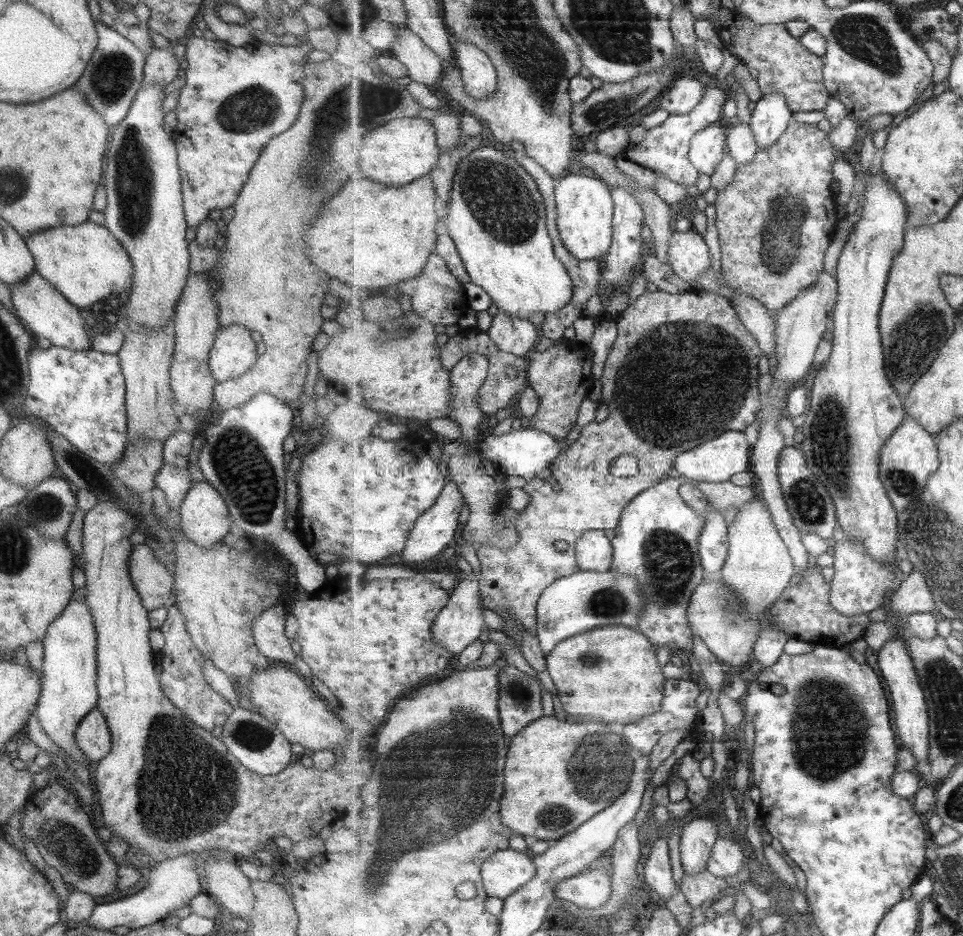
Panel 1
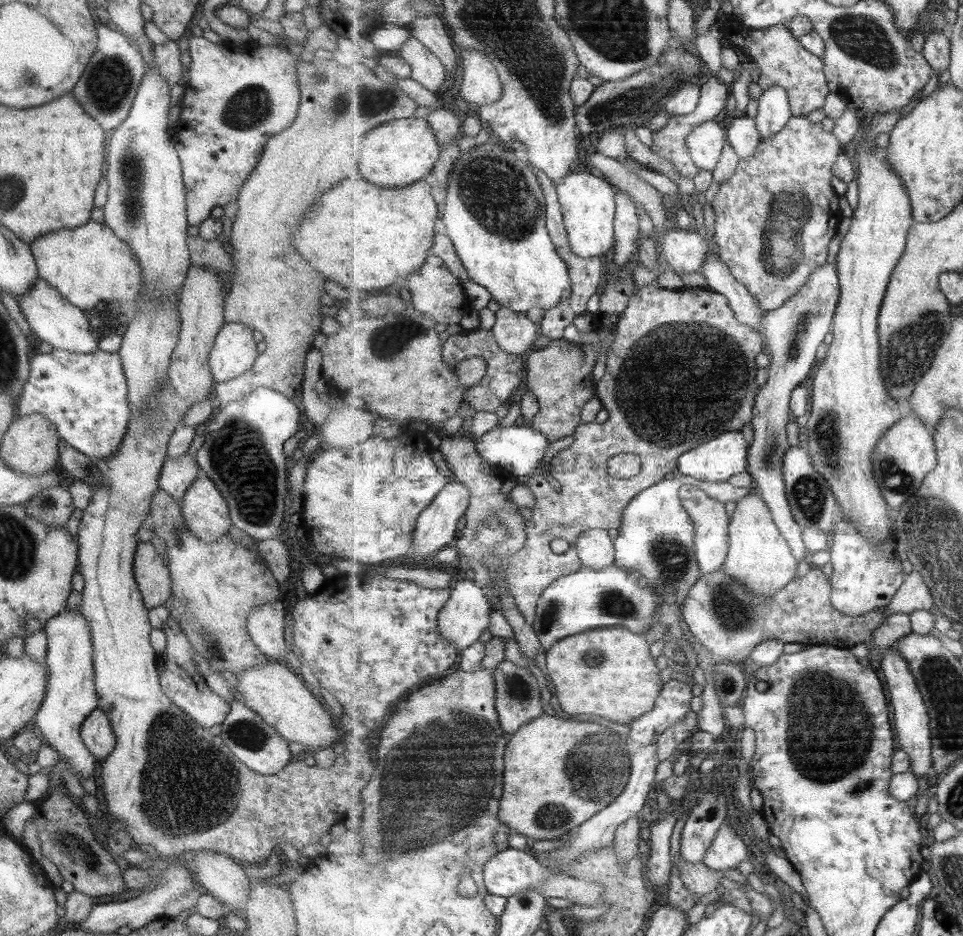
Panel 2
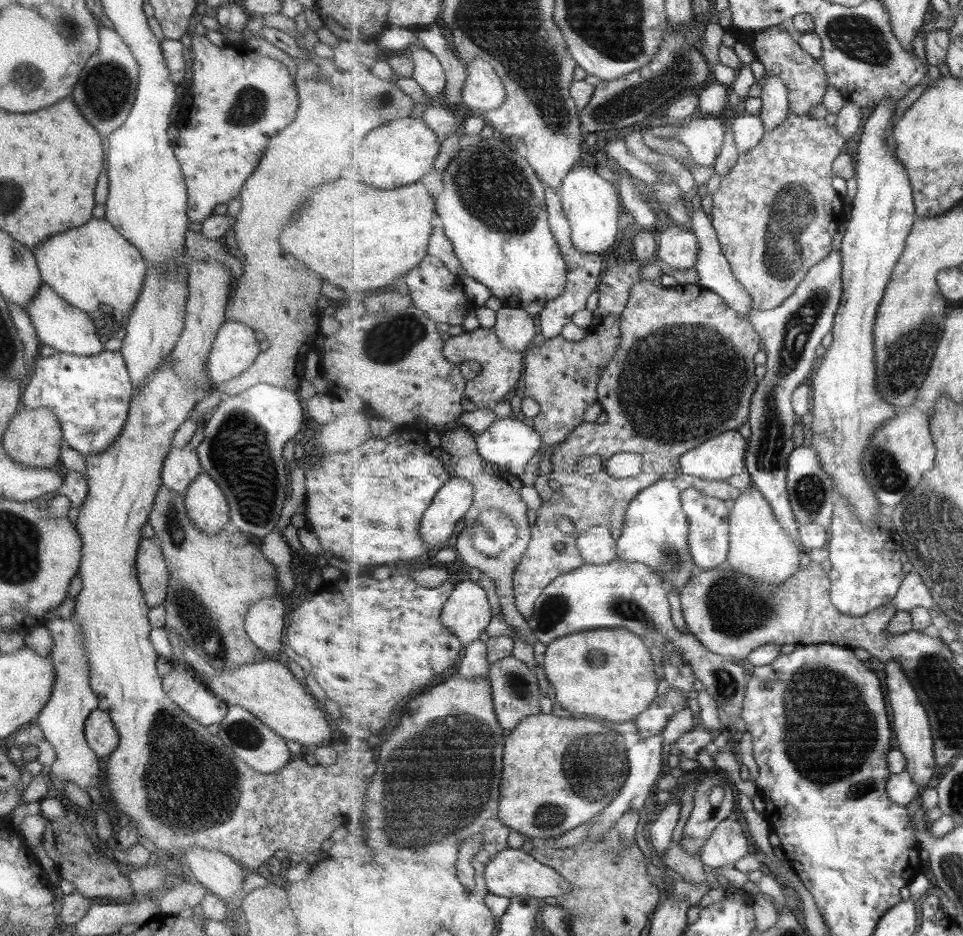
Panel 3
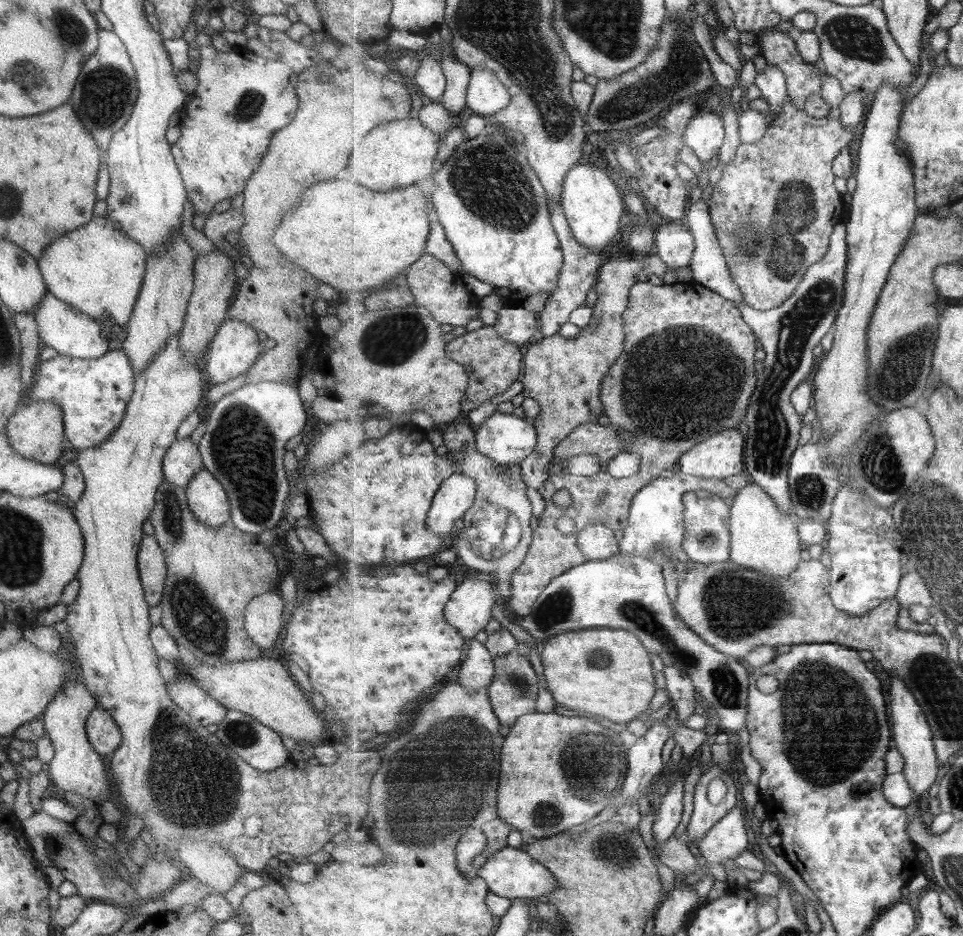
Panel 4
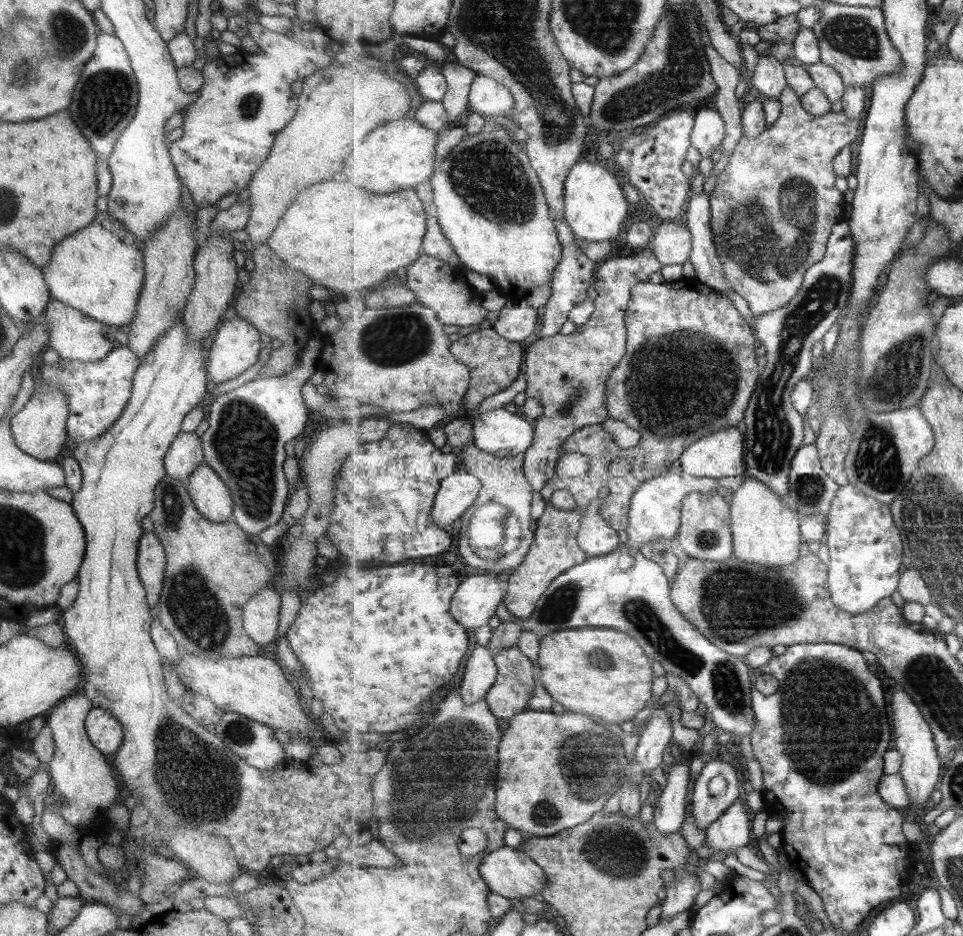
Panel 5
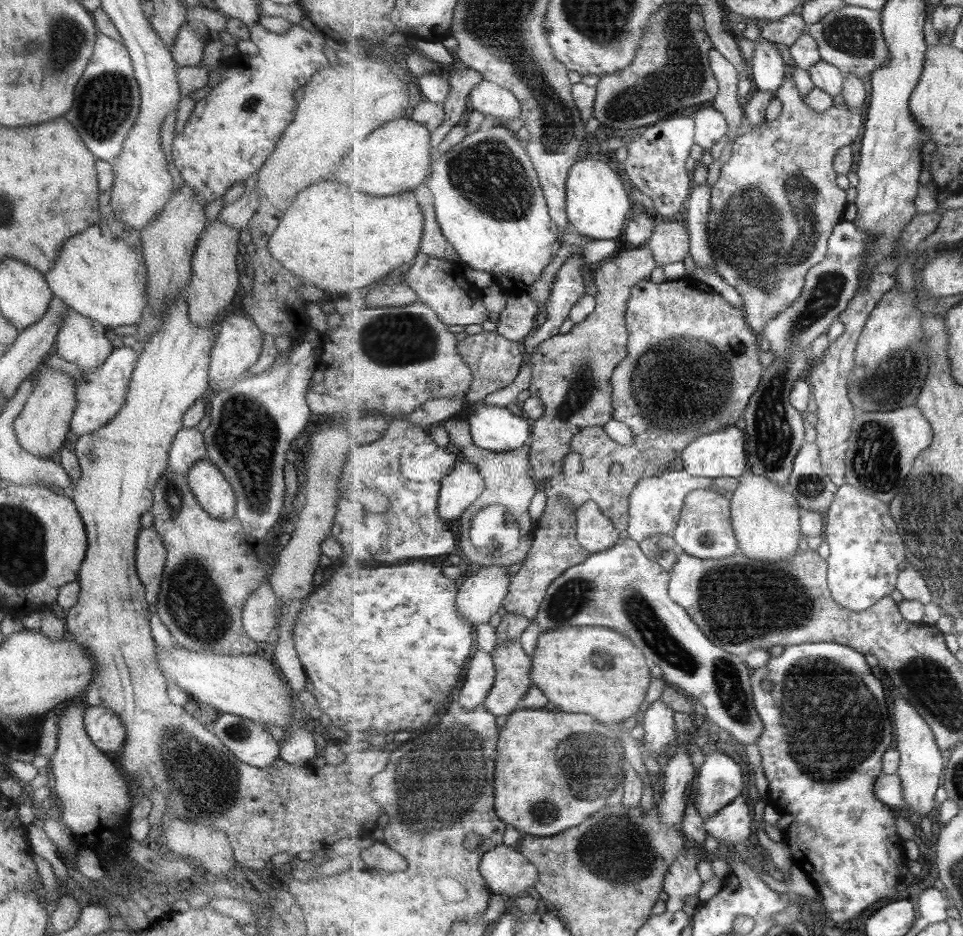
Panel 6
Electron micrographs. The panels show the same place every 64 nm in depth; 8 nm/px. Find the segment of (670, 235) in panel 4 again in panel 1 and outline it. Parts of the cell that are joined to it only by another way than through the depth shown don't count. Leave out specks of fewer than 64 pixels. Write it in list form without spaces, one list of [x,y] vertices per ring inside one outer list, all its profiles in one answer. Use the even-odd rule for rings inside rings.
[[[695,230],[689,232],[676,232],[670,242],[670,266],[678,277],[685,282],[695,282],[699,280],[703,274],[711,273],[711,250],[707,246],[707,242],[703,240],[703,235],[698,234]]]

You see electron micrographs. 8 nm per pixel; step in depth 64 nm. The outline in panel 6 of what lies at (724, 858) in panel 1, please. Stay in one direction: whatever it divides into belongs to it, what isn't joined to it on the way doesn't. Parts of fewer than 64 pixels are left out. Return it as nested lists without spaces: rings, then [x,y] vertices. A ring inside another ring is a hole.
[[[738,796],[729,807],[725,807],[721,809],[721,811],[717,812],[717,815],[711,819],[707,819],[704,822],[704,827],[706,832],[711,835],[711,837],[715,837],[721,846],[723,846],[724,853],[724,844],[743,844],[747,843],[749,840],[749,836],[754,834],[754,830],[751,830],[751,826],[755,826],[754,822],[754,814],[751,814],[751,806],[747,804],[747,798],[745,796]]]

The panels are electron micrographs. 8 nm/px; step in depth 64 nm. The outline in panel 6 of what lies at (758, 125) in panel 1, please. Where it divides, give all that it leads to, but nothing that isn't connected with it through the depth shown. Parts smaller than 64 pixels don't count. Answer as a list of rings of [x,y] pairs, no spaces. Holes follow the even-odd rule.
[[[762,38],[755,41],[756,49],[751,62],[751,77],[758,92],[778,92],[787,77],[788,66],[781,58],[777,43]]]

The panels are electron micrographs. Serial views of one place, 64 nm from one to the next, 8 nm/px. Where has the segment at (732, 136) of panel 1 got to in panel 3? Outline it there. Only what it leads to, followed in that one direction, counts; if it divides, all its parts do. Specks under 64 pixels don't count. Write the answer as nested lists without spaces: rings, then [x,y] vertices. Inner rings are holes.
[[[737,110],[732,122],[732,133],[740,152],[749,152],[761,143],[766,130],[760,115],[751,115]]]

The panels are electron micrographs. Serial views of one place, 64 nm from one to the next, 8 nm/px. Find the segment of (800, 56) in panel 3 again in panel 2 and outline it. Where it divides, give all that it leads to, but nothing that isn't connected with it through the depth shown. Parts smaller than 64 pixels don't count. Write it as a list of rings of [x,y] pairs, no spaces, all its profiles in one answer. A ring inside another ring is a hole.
[[[731,14],[727,22],[730,22],[729,26],[722,25],[723,38],[737,47],[737,50],[741,50],[749,61],[759,68],[757,82],[763,91],[774,86],[784,88],[788,92],[794,116],[807,117],[824,108],[830,93],[824,60],[809,52],[801,41],[795,38],[789,26],[779,24],[764,29],[748,28],[742,22],[737,22],[734,14]]]

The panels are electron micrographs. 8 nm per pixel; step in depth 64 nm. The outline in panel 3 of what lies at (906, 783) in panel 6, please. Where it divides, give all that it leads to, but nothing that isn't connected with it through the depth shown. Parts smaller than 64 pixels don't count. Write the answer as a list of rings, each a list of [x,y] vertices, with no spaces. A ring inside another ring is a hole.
[[[889,661],[885,665],[887,676],[887,688],[889,690],[889,702],[893,710],[893,726],[897,748],[905,753],[908,760],[907,771],[911,773],[915,784],[923,791],[927,781],[933,778],[936,766],[936,752],[934,751],[934,738],[932,724],[925,705],[921,702],[919,693],[913,686],[905,669],[897,661]]]

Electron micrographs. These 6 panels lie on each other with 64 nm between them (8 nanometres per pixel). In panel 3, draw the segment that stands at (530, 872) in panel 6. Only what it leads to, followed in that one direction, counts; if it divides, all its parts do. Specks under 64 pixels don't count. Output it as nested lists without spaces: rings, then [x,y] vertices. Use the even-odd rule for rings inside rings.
[[[509,848],[487,865],[485,878],[491,894],[512,899],[519,895],[536,896],[537,898],[558,898],[573,892],[573,886],[554,868],[539,862],[530,853],[521,849]]]

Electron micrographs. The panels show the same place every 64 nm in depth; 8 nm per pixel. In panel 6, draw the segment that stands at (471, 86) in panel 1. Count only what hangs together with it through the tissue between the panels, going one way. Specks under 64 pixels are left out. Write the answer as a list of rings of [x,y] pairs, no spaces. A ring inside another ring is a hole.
[[[483,79],[470,92],[470,101],[475,111],[498,118],[520,118],[520,100],[508,88]]]

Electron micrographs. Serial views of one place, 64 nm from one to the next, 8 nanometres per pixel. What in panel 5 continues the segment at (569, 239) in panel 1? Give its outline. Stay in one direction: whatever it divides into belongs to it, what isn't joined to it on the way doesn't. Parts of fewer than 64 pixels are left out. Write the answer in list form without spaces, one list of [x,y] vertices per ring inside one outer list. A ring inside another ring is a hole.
[[[579,162],[565,183],[566,213],[564,218],[576,236],[591,242],[605,242],[617,238],[623,230],[623,220],[629,214],[630,204],[623,194],[622,184],[613,176],[613,168],[593,162]]]

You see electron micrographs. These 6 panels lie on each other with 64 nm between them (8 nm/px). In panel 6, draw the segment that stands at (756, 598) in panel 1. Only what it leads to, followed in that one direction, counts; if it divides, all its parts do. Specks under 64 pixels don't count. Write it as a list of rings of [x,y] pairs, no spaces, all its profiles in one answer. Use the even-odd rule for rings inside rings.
[[[751,470],[739,480],[740,485],[733,492],[731,501],[732,525],[740,550],[744,556],[755,560],[790,560],[798,553],[799,542],[806,538],[800,519],[802,507],[796,496],[777,482]]]

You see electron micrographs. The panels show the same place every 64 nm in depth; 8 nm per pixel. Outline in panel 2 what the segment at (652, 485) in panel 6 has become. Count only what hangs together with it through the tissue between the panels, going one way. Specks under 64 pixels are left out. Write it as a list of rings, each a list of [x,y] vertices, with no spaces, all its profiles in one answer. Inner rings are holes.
[[[678,473],[672,480],[663,480],[641,491],[632,503],[625,507],[622,525],[615,540],[614,562],[619,568],[637,570],[645,576],[649,584],[653,584],[656,592],[659,592],[660,611],[656,612],[655,624],[646,630],[646,636],[651,641],[672,641],[680,647],[687,648],[689,643],[679,624],[689,591],[703,576],[697,558],[696,524],[680,497],[680,488],[689,484],[701,488],[709,497],[720,500],[723,504],[738,504],[754,490],[754,487],[735,487],[729,481],[707,483]]]

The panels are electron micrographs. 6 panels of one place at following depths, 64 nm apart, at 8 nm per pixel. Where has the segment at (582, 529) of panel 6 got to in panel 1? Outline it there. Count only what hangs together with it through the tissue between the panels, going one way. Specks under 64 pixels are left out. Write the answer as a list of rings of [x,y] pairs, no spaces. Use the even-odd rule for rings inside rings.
[[[603,530],[587,531],[577,541],[576,557],[581,571],[609,572],[614,559],[612,540]]]

